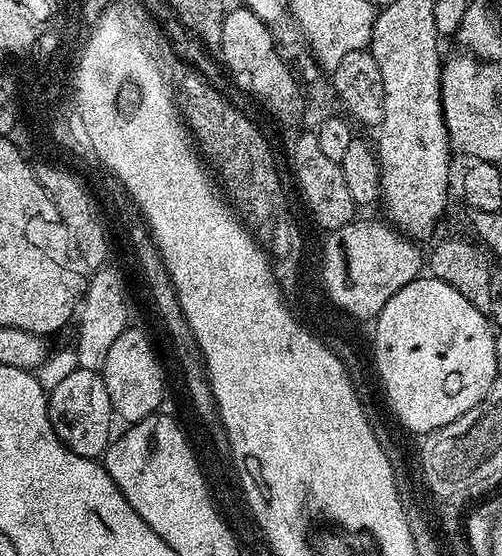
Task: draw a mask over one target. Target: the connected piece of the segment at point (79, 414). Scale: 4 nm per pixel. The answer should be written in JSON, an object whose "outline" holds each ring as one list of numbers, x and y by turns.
{"outline":[[75,369,63,383,58,383,58,387,48,393,48,418,58,439,67,449,74,451,74,455,103,458,114,437,114,414,103,376,95,369]]}

